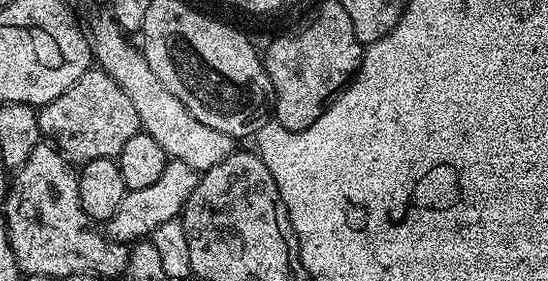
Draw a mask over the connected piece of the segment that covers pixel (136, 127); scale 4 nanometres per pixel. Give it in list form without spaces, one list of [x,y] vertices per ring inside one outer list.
[[[90,70],[75,82],[59,98],[55,98],[50,104],[44,105],[38,111],[37,121],[41,127],[42,137],[48,138],[59,149],[62,156],[73,162],[84,162],[95,158],[116,158],[123,150],[123,145],[127,138],[131,138],[135,133],[141,131],[139,114],[135,114],[135,105],[127,94],[123,94],[123,86],[115,82],[105,72],[100,70]]]

